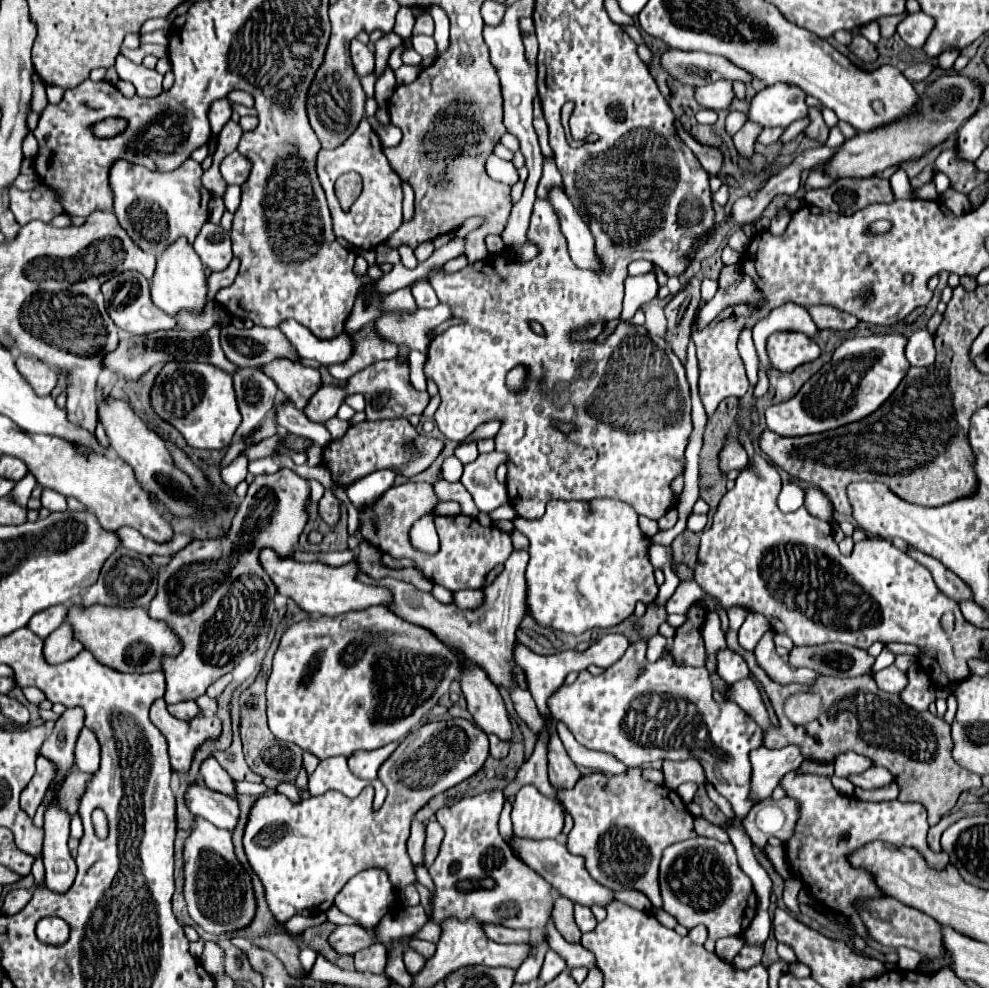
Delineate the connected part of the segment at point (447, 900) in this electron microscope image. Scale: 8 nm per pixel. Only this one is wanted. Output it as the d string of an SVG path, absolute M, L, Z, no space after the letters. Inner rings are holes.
M488 791L476 797L462 799L452 807L444 807L436 813L438 823L444 827L446 837L440 847L440 855L428 869L434 885L434 921L442 923L448 915L466 919L474 915L482 923L496 923L510 929L544 931L550 921L554 899L552 885L542 879L534 869L514 857L508 843L498 833L498 817L504 805L502 791ZM490 877L490 889L482 887L482 879Z

